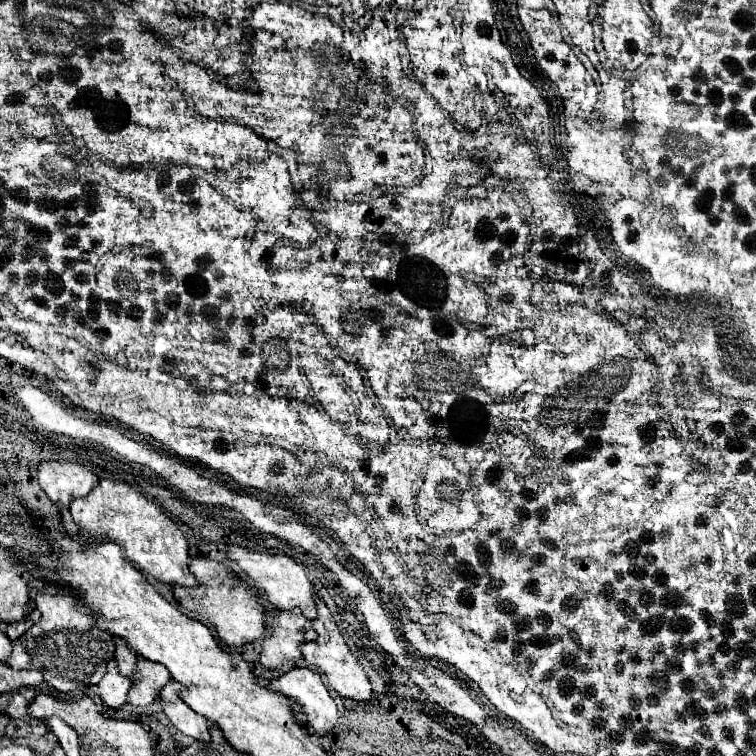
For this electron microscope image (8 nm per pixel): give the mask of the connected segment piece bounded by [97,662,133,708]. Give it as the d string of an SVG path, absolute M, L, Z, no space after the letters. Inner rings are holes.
M115 662L109 664L107 674L103 676L103 680L97 684L97 692L101 696L101 700L111 706L111 708L121 708L127 702L127 694L131 688L131 680L127 676L121 676Z

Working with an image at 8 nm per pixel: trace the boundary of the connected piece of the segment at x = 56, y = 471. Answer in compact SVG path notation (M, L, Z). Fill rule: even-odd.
M41 462L37 470L45 494L65 508L73 498L85 498L99 484L99 478L77 462Z

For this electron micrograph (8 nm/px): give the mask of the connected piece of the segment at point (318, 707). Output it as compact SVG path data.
M293 668L271 682L269 688L299 702L301 708L295 708L297 718L303 720L313 734L325 736L339 724L339 710L319 672Z

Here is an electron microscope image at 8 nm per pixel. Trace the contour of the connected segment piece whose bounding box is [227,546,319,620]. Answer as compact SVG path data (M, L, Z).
M227 546L229 548L229 558L237 562L257 584L259 594L269 600L275 608L279 610L293 610L301 608L305 618L315 620L317 618L317 608L315 608L315 598L319 592L315 590L315 584L307 578L305 566L295 562L291 556L285 554L261 554L261 552L249 552L239 546Z

